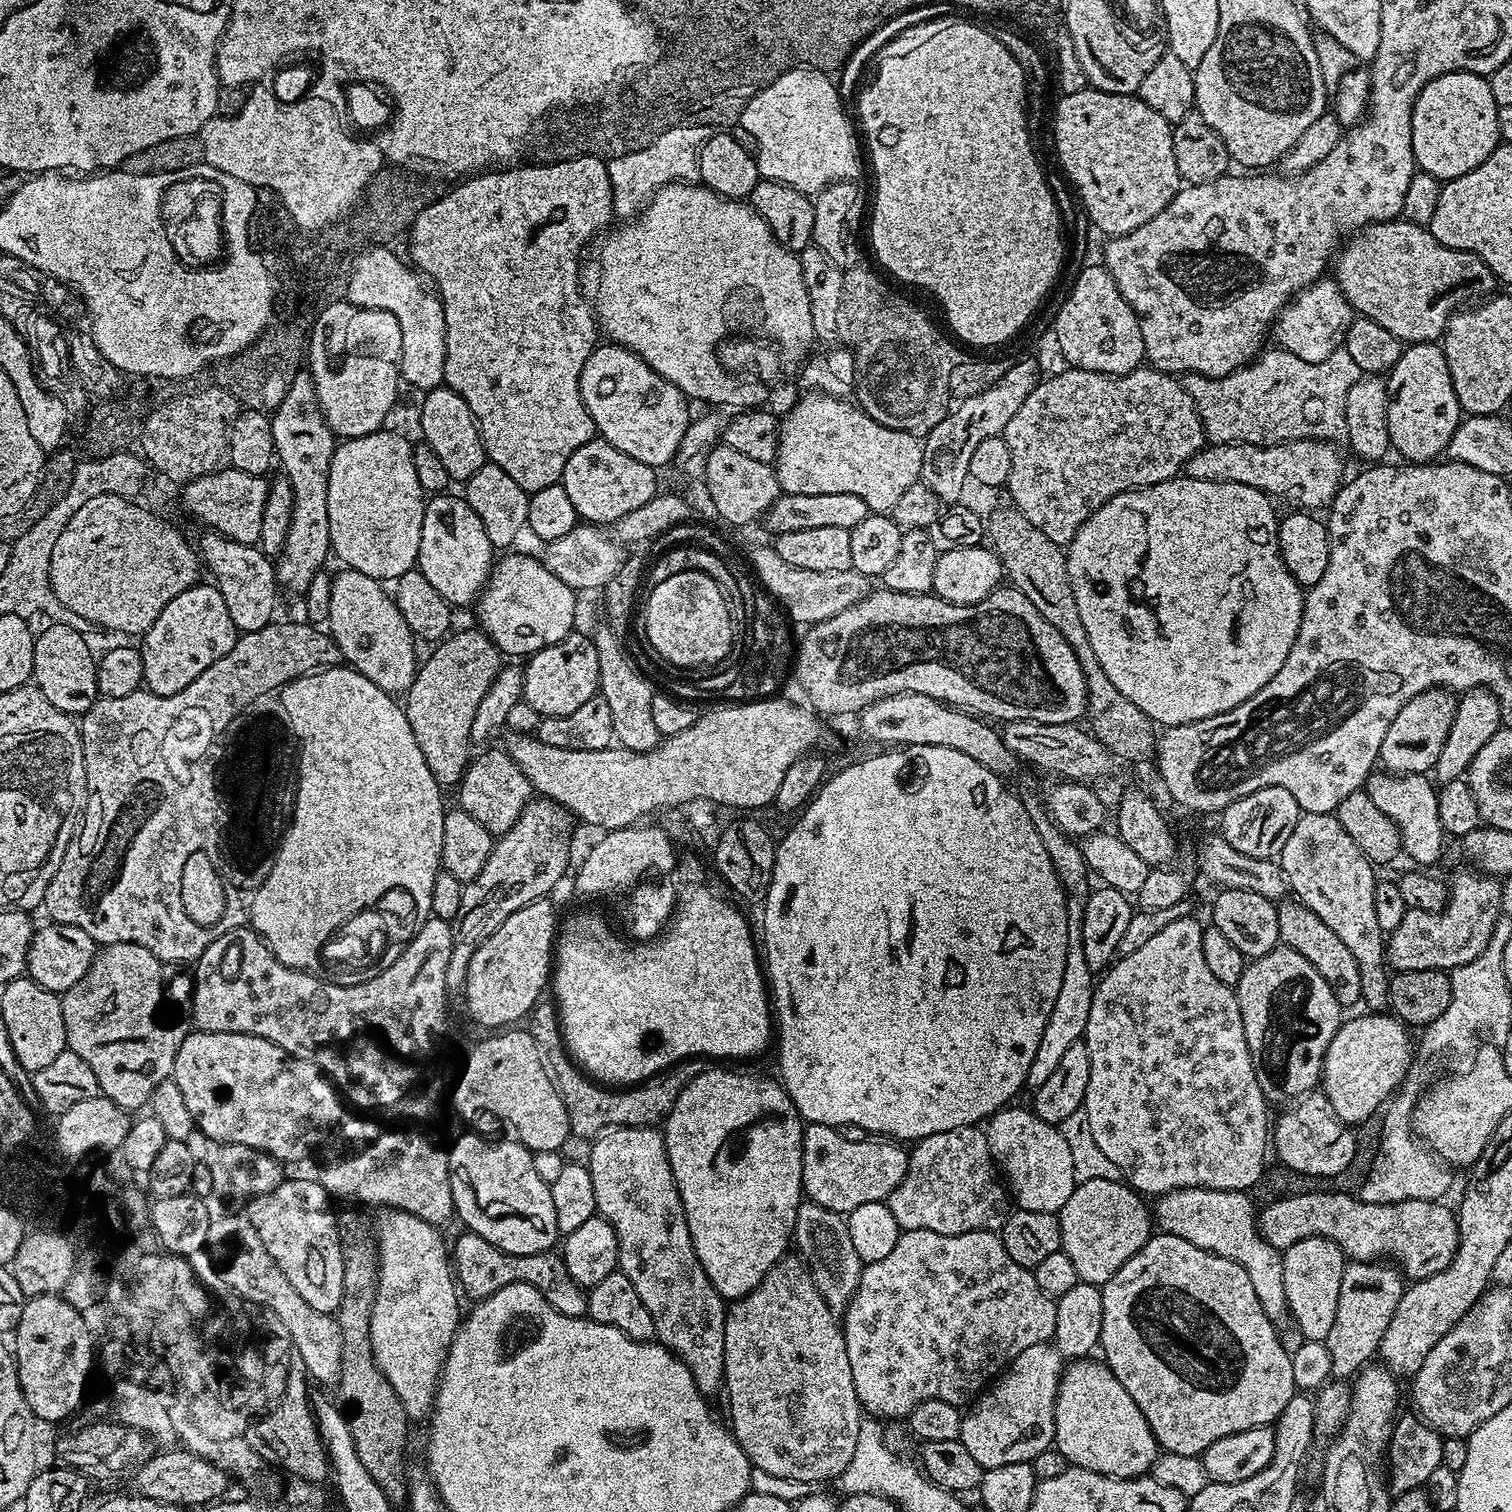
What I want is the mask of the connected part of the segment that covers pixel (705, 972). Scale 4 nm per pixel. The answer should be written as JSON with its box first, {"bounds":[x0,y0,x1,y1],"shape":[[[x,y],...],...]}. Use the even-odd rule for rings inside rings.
{"bounds":[554,890,774,1086],"shape":[[[704,890],[689,891],[688,897],[675,909],[670,923],[659,938],[647,942],[629,942],[619,940],[616,932],[600,916],[592,912],[580,912],[568,921],[563,921],[562,931],[554,945],[554,988],[555,1003],[560,1014],[560,1031],[569,1056],[591,1079],[608,1086],[636,1086],[653,1076],[689,1059],[704,1056],[725,1056],[728,1060],[744,1060],[747,1056],[756,1056],[768,1044],[768,1035],[773,1035],[774,1020],[770,1015],[770,992],[766,987],[766,976],[762,971],[762,960],[758,955],[758,944],[752,941],[752,932],[744,921],[744,916],[732,904],[719,900],[712,892]]]}

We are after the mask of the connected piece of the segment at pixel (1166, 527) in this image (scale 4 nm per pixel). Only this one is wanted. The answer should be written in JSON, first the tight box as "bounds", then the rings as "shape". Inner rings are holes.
{"bounds":[1066,474,1306,724],"shape":[[[1181,474],[1173,480],[1158,482],[1149,488],[1131,488],[1129,492],[1110,498],[1110,502],[1094,510],[1094,514],[1082,522],[1078,534],[1074,534],[1066,546],[1074,602],[1078,602],[1078,615],[1082,617],[1082,626],[1086,626],[1086,638],[1090,638],[1094,658],[1098,658],[1102,670],[1106,670],[1106,678],[1110,678],[1110,682],[1114,682],[1114,686],[1118,686],[1138,710],[1145,712],[1153,724],[1193,724],[1202,718],[1234,710],[1234,706],[1258,694],[1258,690],[1282,670],[1298,638],[1306,592],[1289,574],[1280,556],[1280,520],[1271,503],[1268,493],[1260,492],[1254,486],[1242,486],[1238,482],[1198,482]]]}

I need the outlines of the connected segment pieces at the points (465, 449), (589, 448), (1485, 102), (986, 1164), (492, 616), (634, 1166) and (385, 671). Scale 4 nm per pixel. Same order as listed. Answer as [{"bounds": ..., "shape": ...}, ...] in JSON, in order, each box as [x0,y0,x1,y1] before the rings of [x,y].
[{"bounds":[420,386,486,482],"shape":[[[447,386],[427,389],[420,404],[420,432],[423,441],[438,454],[442,466],[446,466],[449,481],[467,482],[486,463],[484,443],[480,437],[480,426],[476,416],[466,406],[466,398]]]},{"bounds":[560,438,657,526],"shape":[[[594,438],[570,454],[560,483],[564,485],[581,521],[597,526],[612,526],[656,496],[656,476],[657,469],[646,466],[646,462],[638,462],[638,458],[622,454],[622,450],[610,446],[610,442],[603,438]]]},{"bounds":[1412,72,1501,182],"shape":[[[1451,72],[1431,80],[1417,94],[1416,105],[1412,107],[1412,145],[1422,148],[1424,154],[1416,156],[1419,171],[1429,172],[1436,180],[1447,182],[1482,166],[1501,143],[1499,113],[1485,77]]]},{"bounds":[886,1126,1010,1236],"shape":[[[980,1126],[942,1130],[942,1134],[930,1134],[915,1141],[908,1152],[908,1168],[904,1171],[904,1177],[888,1195],[886,1203],[901,1230],[934,1230],[934,1234],[947,1236],[998,1230],[1010,1211],[1009,1193],[998,1175],[990,1146],[984,1137],[984,1128]]]},{"bounds":[478,551,577,658],"shape":[[[513,551],[495,561],[492,575],[484,586],[484,591],[478,597],[478,609],[480,608],[479,627],[493,640],[501,653],[508,658],[527,658],[532,653],[542,650],[546,646],[554,646],[562,642],[574,630],[572,624],[576,620],[576,596],[577,593],[562,578],[556,578],[544,565],[543,559],[527,556],[524,552]]]},{"bounds":[586,1126,726,1398],"shape":[[[656,1126],[614,1128],[595,1137],[591,1141],[590,1147],[592,1149],[588,1152],[586,1167],[590,1178],[594,1178],[594,1202],[596,1203],[596,1211],[605,1220],[610,1222],[610,1226],[614,1228],[614,1234],[617,1235],[618,1250],[620,1251],[618,1270],[622,1274],[626,1274],[626,1278],[630,1278],[630,1282],[634,1282],[634,1290],[638,1290],[638,1298],[642,1298],[642,1306],[646,1306],[646,1310],[650,1310],[650,1318],[654,1318],[656,1340],[663,1344],[665,1348],[670,1349],[686,1366],[686,1370],[690,1370],[690,1374],[694,1378],[694,1382],[698,1386],[700,1393],[705,1398],[712,1398],[712,1395],[716,1391],[718,1393],[721,1391],[724,1378],[724,1317],[726,1315],[726,1304],[722,1297],[716,1293],[711,1282],[706,1278],[706,1274],[694,1254],[690,1230],[686,1226],[686,1218],[682,1210],[682,1198],[678,1194],[678,1186],[674,1182],[674,1174],[670,1170],[670,1162],[664,1149],[664,1133]]]},{"bounds":[326,567,418,694],"shape":[[[345,567],[344,572],[332,576],[332,590],[330,592],[330,614],[326,624],[330,635],[340,648],[343,659],[357,672],[361,672],[370,682],[374,682],[383,692],[389,694],[407,693],[416,678],[418,656],[416,660],[417,637],[413,636],[406,618],[402,618],[402,610],[398,610],[393,593],[388,592],[381,581],[370,578],[358,570]]]}]

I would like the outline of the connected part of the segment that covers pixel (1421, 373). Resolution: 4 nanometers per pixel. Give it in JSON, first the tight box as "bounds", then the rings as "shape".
{"bounds":[1386,342,1462,464],"shape":[[[1436,342],[1407,345],[1386,379],[1391,393],[1388,429],[1393,449],[1397,453],[1400,451],[1404,455],[1401,457],[1413,464],[1426,464],[1443,457],[1462,419],[1443,347]]]}

